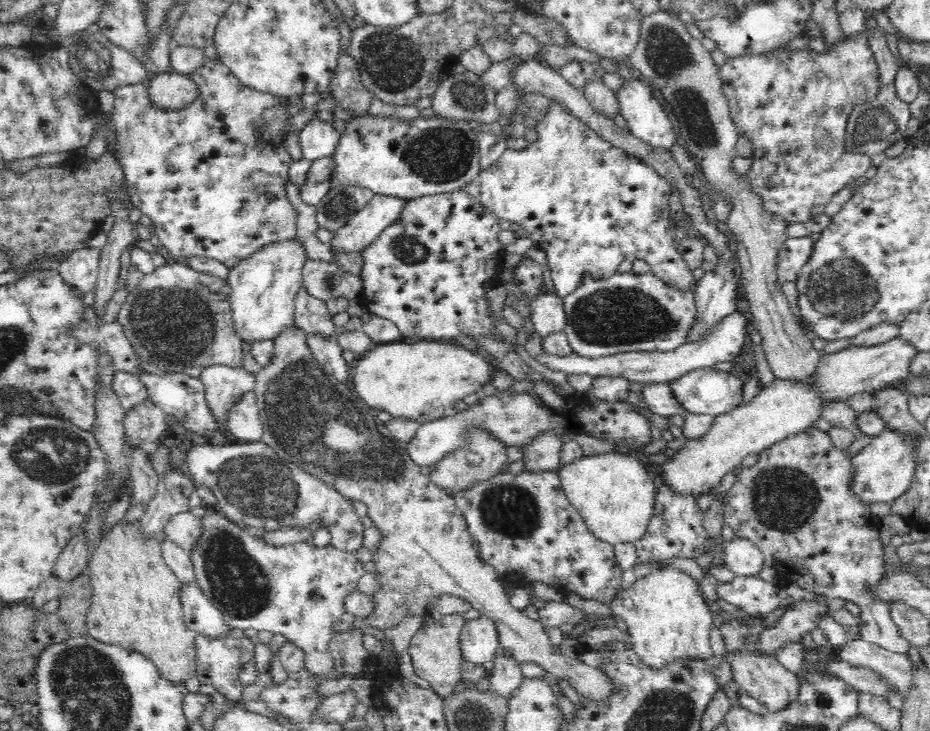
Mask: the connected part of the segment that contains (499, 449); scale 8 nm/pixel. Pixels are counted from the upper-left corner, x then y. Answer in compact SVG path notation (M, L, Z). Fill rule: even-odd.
M476 428L476 430L472 430L471 432L473 432L473 435L466 448L450 452L436 465L430 466L432 472L429 474L429 477L432 479L432 482L451 497L460 492L468 491L468 488L472 488L474 484L488 480L508 464L506 454L508 447L505 447L484 430Z

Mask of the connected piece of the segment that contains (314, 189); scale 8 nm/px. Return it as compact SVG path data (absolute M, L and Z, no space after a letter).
M334 155L311 162L306 184L299 188L302 201L308 205L317 206L333 187L332 176L335 170Z

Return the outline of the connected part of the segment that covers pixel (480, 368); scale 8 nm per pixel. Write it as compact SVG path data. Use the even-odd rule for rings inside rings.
M399 340L397 342L390 342L390 343L381 343L374 345L366 354L366 356L362 358L357 358L356 361L351 365L351 376L350 382L351 388L354 388L354 394L360 400L372 407L377 411L384 411L388 414L391 414L393 418L396 419L408 419L408 420L415 420L418 421L420 424L428 422L429 420L434 420L440 418L441 416L452 416L456 409L454 409L454 404L457 400L471 400L475 398L482 392L482 386L484 384L490 382L490 378L494 373L493 367L490 365L489 362L486 362L482 356L476 354L476 352L469 351L461 345L454 345L454 344L444 344L440 341L426 341L426 340Z

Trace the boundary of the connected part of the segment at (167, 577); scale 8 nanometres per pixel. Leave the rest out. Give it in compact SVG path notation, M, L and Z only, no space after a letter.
M124 517L120 522L112 524L110 530L104 534L97 544L97 548L92 552L92 558L88 560L87 574L90 578L90 585L92 586L92 600L87 613L87 637L94 638L100 641L106 641L108 643L122 644L126 648L131 648L136 652L140 652L148 657L148 659L154 661L154 664L160 669L160 676L164 677L168 681L172 681L174 684L185 684L185 681L195 676L197 669L196 655L195 655L195 638L197 633L187 628L184 623L183 608L180 601L180 588L181 583L176 577L174 571L172 571L164 561L162 557L161 541L163 535L158 536L156 533L148 535L142 529L140 520L126 521Z

